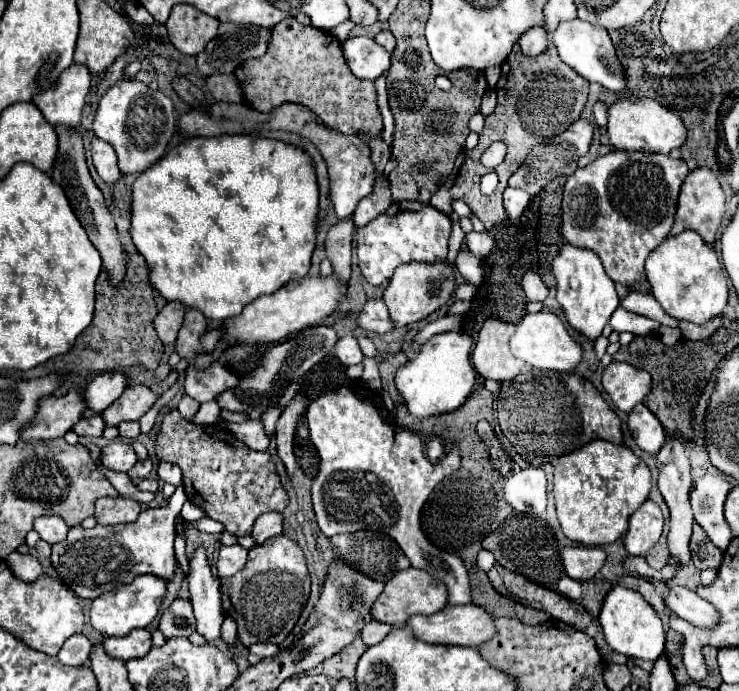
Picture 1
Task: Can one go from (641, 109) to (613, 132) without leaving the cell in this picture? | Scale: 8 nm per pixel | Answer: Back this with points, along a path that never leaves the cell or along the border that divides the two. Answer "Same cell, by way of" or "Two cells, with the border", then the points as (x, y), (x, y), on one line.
Same cell, by way of (626, 117)

